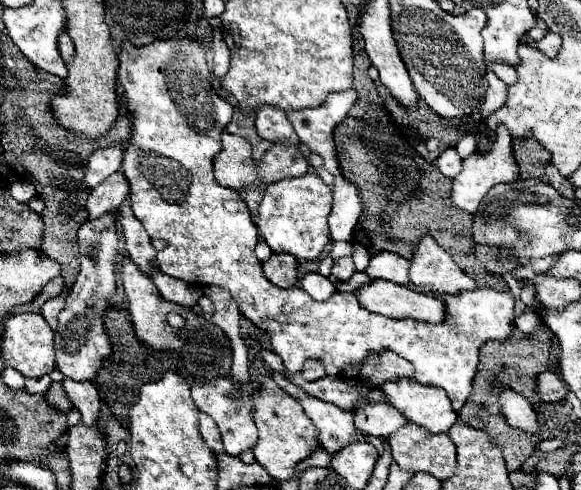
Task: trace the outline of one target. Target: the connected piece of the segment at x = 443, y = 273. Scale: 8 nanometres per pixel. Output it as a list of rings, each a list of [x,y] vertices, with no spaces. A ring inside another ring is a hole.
[[[186,37],[154,41],[152,45],[146,45],[146,47],[134,47],[130,43],[122,43],[118,59],[120,59],[118,81],[128,97],[128,109],[132,109],[132,117],[134,117],[132,141],[124,153],[122,171],[130,183],[134,215],[142,221],[150,239],[166,241],[158,247],[160,271],[170,277],[182,279],[186,283],[218,285],[228,289],[240,313],[270,337],[270,345],[274,347],[274,353],[282,359],[290,375],[300,373],[304,359],[308,357],[326,359],[324,363],[326,375],[340,375],[340,373],[348,375],[344,371],[356,369],[370,353],[392,349],[414,365],[416,381],[420,381],[422,385],[442,387],[448,393],[452,407],[460,411],[472,389],[472,379],[478,367],[480,345],[488,339],[508,341],[508,337],[512,337],[514,297],[510,293],[500,293],[494,289],[476,289],[474,279],[470,279],[430,235],[426,235],[418,243],[410,263],[395,253],[383,251],[371,257],[365,272],[372,279],[392,281],[414,288],[415,291],[432,293],[434,297],[444,299],[448,315],[446,315],[446,321],[438,325],[424,323],[424,321],[390,319],[368,313],[364,307],[360,307],[360,303],[356,301],[356,295],[350,292],[336,291],[328,301],[318,303],[300,287],[280,289],[272,285],[264,277],[262,263],[254,255],[254,247],[258,243],[258,229],[250,219],[244,199],[240,197],[238,191],[218,185],[212,173],[212,159],[220,153],[220,135],[230,123],[234,109],[226,103],[226,99],[218,97],[212,91],[212,85],[210,85],[212,73],[208,71],[208,65],[206,65],[204,47]]]

